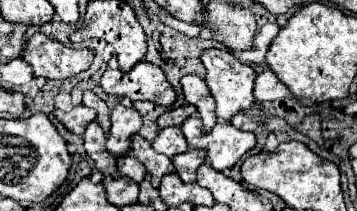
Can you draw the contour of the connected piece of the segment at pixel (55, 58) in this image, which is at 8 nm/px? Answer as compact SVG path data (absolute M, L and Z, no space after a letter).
M38 32L28 40L22 58L32 66L36 76L48 80L66 80L88 70L94 60L94 52L88 48L68 48L58 40Z

